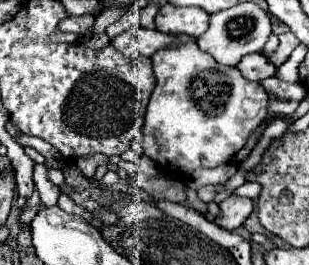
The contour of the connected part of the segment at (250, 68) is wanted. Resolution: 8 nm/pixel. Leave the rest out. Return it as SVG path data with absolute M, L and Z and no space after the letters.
M252 53L252 55L242 57L242 61L236 67L242 73L242 77L248 79L248 81L258 81L260 83L266 77L276 75L276 67L262 53Z

